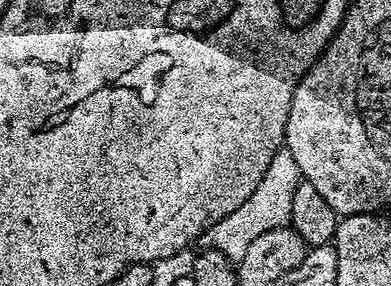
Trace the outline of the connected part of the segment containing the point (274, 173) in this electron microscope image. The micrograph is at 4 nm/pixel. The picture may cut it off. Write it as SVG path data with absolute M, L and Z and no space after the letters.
M281 149L278 153L274 153L274 161L270 161L270 165L266 169L266 174L262 176L262 181L258 181L258 189L254 189L254 193L250 193L250 197L246 197L246 201L242 201L242 205L238 205L238 209L234 209L234 213L222 217L222 221L218 221L209 231L205 231L202 236L203 242L208 242L205 244L211 250L222 253L227 259L235 260L238 255L238 247L236 251L236 231L259 233L269 231L270 229L286 227L291 224L292 210L294 209L294 189L298 189L301 181L298 164L295 163L294 157L290 157L287 149Z

